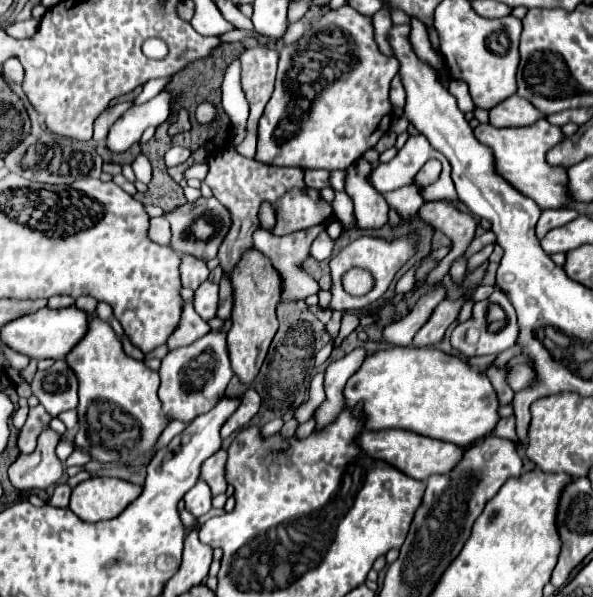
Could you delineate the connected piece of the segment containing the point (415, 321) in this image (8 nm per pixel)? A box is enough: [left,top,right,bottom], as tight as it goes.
[383,288,445,346]

